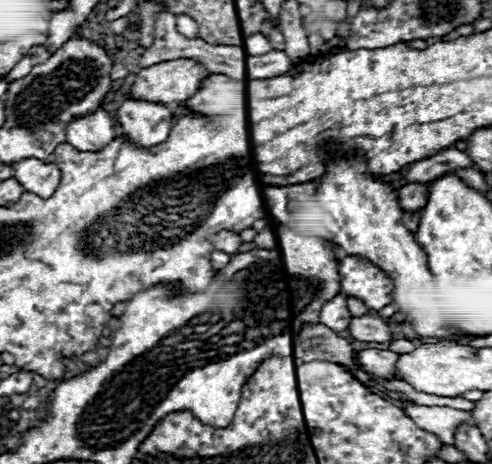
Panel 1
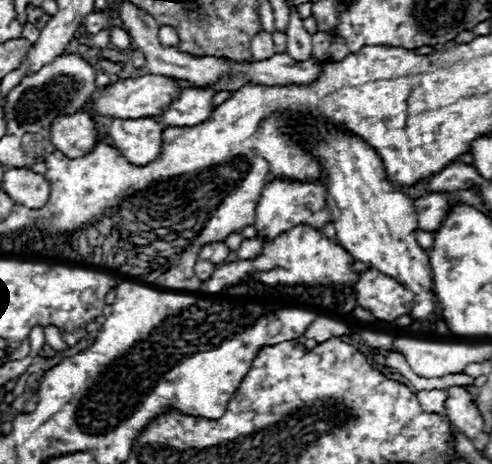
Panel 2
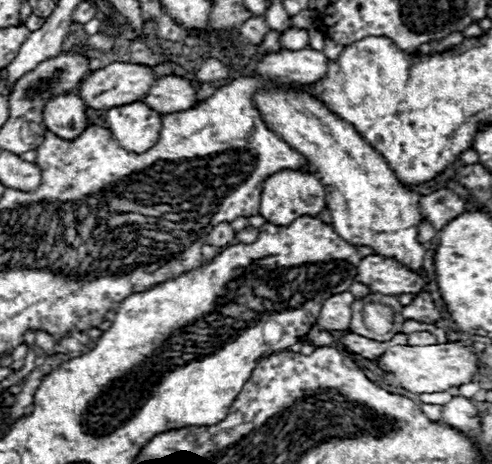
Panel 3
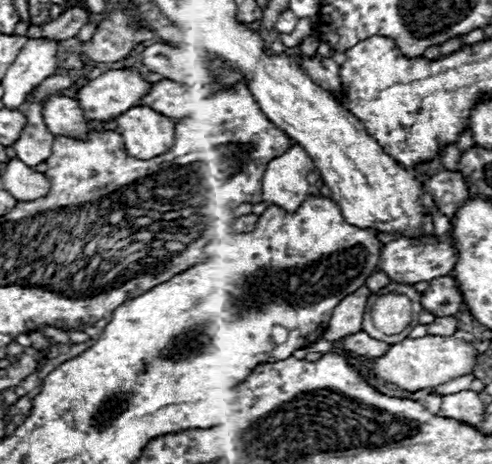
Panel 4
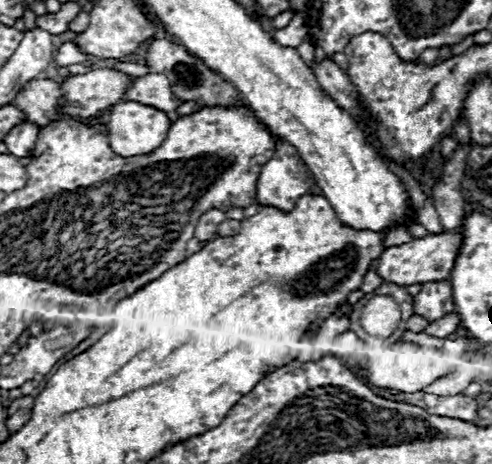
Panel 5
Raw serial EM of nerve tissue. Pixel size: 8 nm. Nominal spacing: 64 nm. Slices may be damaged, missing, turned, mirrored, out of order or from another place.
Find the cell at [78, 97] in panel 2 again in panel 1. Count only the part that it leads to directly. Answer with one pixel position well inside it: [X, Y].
[75, 81]

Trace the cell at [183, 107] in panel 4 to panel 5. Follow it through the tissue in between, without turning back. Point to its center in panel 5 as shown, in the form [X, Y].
[154, 90]

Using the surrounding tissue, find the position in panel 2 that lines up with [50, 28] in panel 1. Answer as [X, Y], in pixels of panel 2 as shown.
[42, 35]

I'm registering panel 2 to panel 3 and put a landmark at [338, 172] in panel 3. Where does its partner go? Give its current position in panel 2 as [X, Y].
[335, 168]

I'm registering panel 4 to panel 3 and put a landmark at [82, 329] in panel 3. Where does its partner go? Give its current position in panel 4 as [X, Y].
[77, 337]

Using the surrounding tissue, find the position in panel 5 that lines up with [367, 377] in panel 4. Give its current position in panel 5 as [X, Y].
[369, 379]

